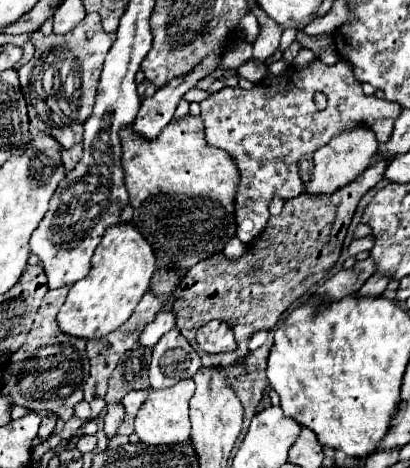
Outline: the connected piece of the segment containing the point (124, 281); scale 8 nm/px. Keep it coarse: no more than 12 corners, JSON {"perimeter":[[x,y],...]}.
{"perimeter":[[129,222],[109,226],[57,324],[117,330],[149,290],[155,254]]}

